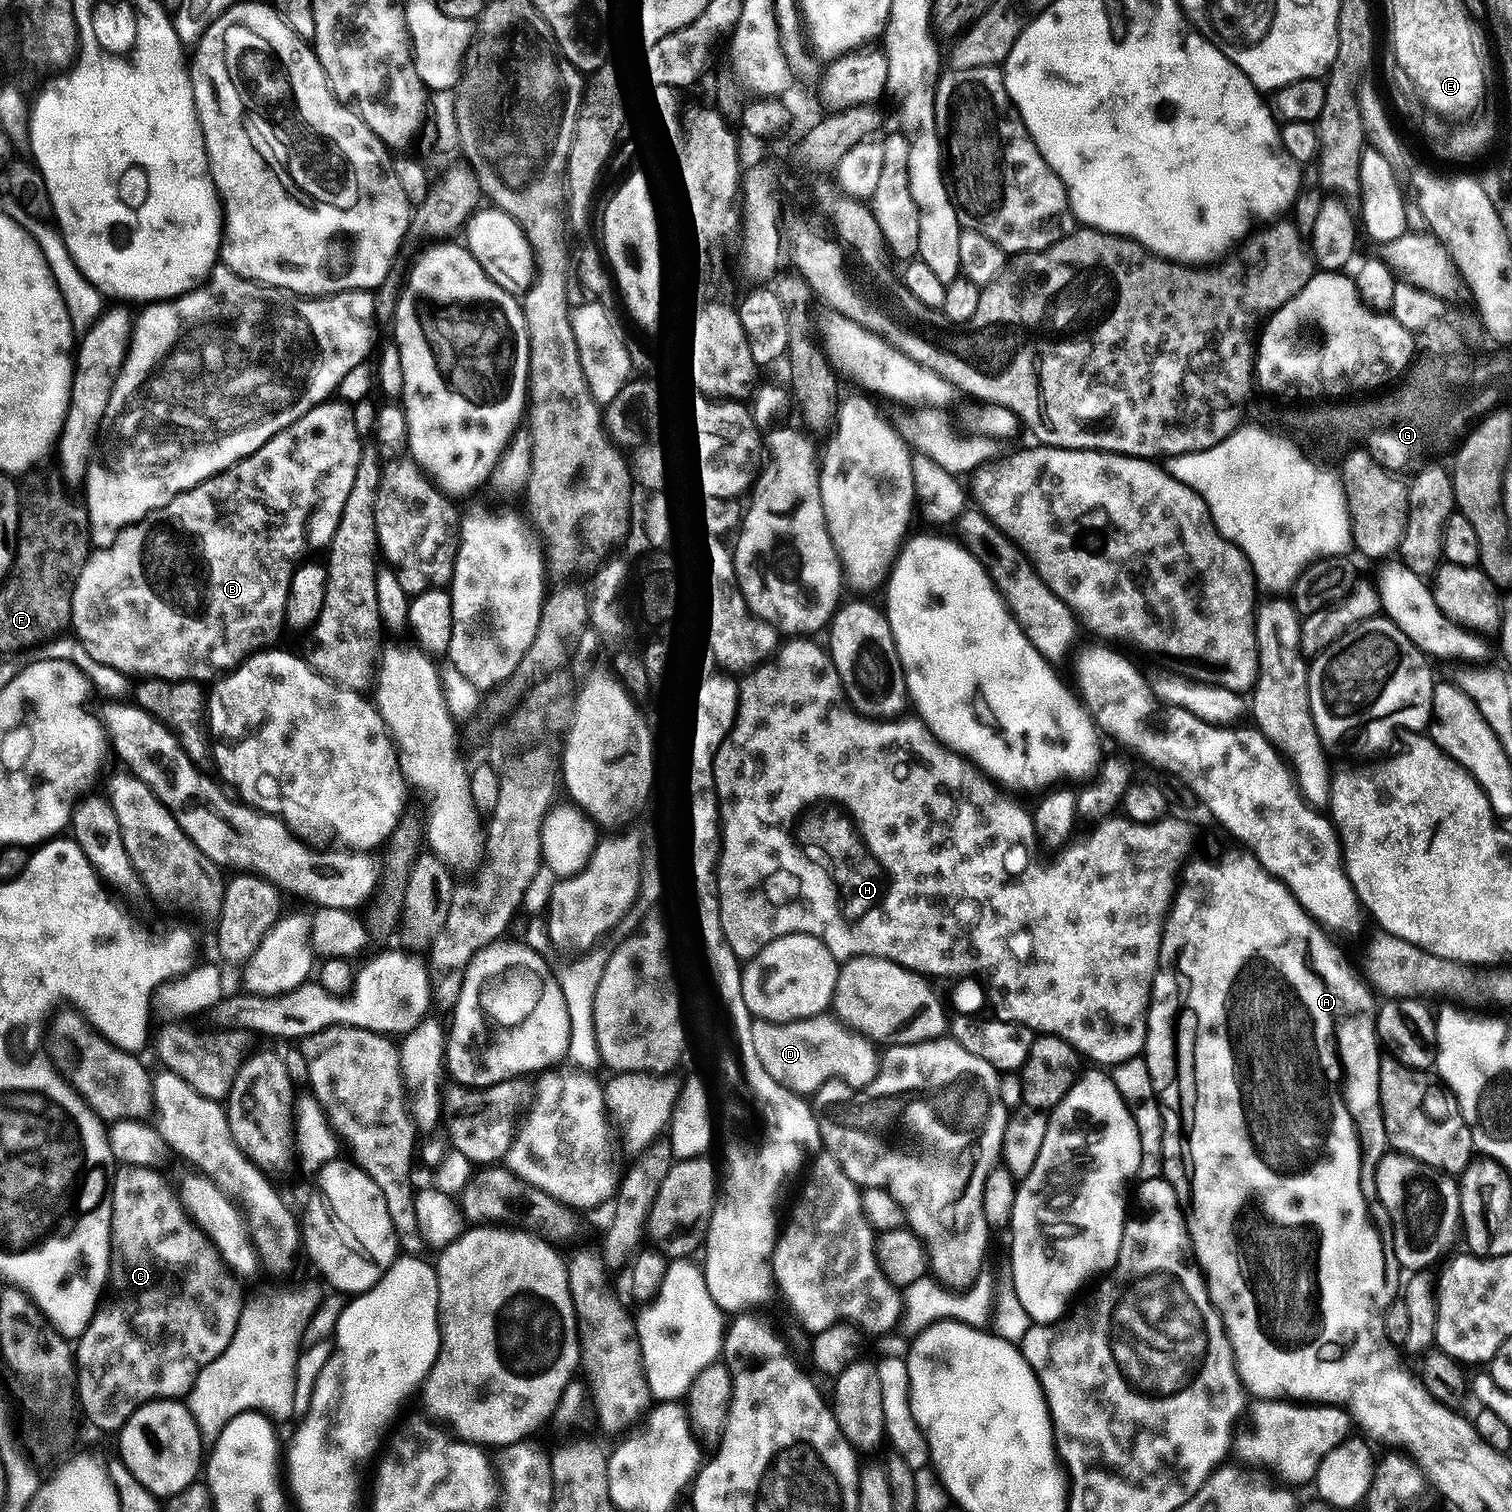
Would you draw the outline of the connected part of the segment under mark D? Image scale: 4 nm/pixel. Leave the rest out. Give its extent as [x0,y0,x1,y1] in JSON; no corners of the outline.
[753,1015,880,1092]

